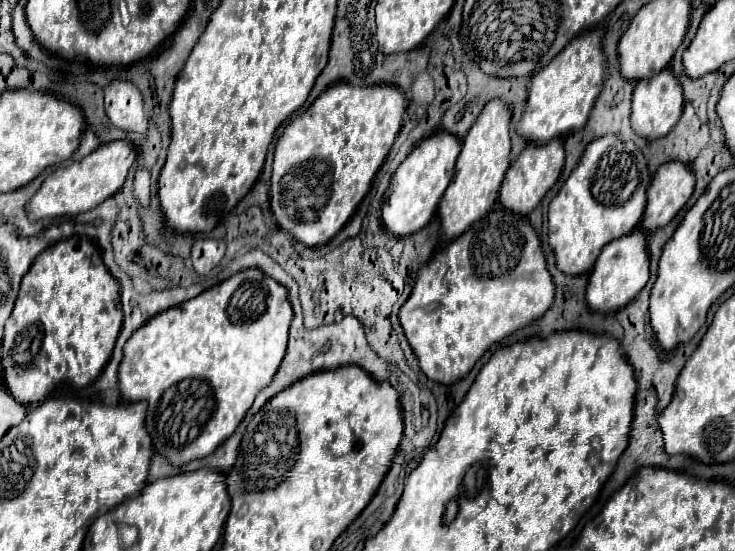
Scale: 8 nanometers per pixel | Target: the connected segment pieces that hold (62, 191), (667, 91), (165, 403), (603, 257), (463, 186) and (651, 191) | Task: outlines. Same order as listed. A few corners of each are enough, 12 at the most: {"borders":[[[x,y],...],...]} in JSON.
{"borders":[[[128,140],[102,144],[50,174],[30,220],[88,212],[136,164]],[[672,70],[638,80],[630,122],[648,140],[670,134],[684,108]],[[260,268],[150,318],[120,394],[174,466],[226,442],[286,354]],[[644,232],[606,244],[586,288],[594,312],[624,308],[650,280]],[[494,98],[462,142],[438,204],[444,242],[490,212],[510,166]],[[662,164],[648,188],[644,230],[666,226],[686,206],[694,172]]]}

